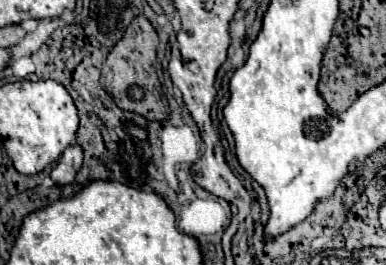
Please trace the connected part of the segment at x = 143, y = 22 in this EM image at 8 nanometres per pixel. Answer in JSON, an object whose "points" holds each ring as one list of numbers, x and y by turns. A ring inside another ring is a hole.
{"points":[[136,16,132,20,132,24,128,26,124,38,114,46,114,50,108,54,104,66,102,66,102,88,114,98,116,106,126,110,126,112,134,112,134,114,140,114,144,116,146,120,166,120,168,118,168,112,166,110,166,100,164,96,160,94,160,82,158,82,158,74,156,74,156,48,158,48,158,34,156,30,152,28,152,24,144,18,144,16],[128,86,140,86,144,88,144,100,140,102,132,102,128,98]]}

